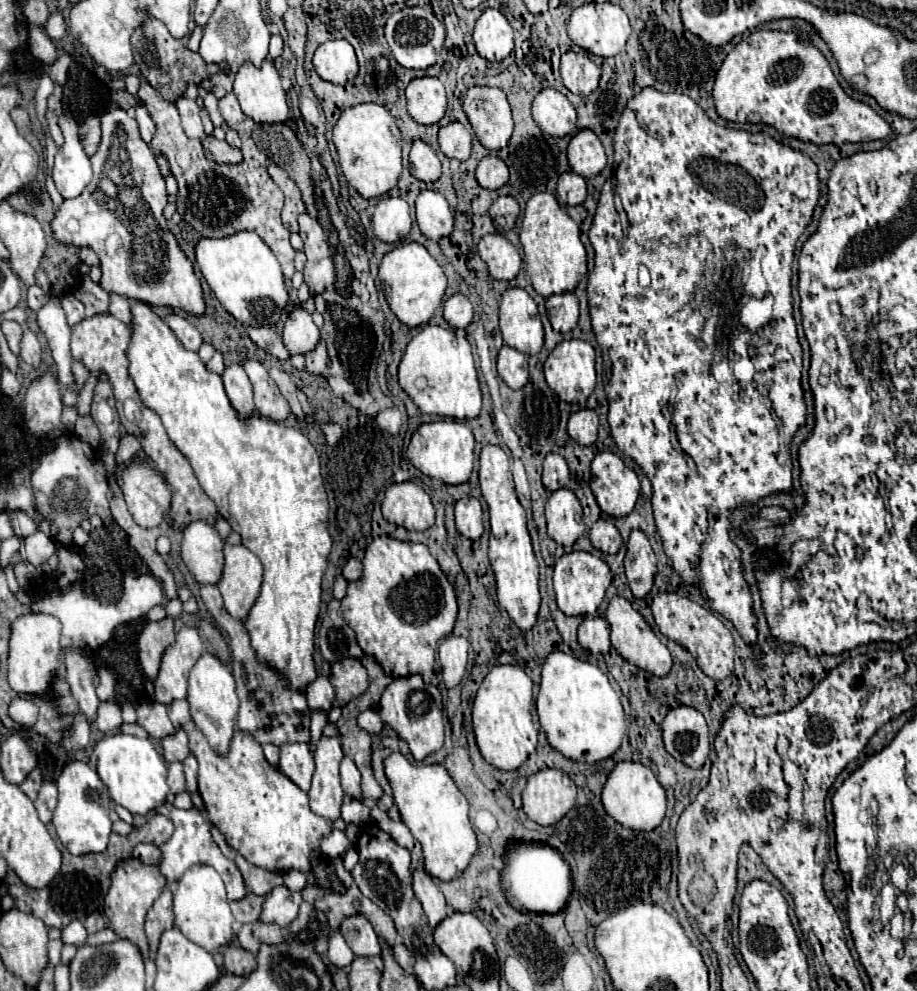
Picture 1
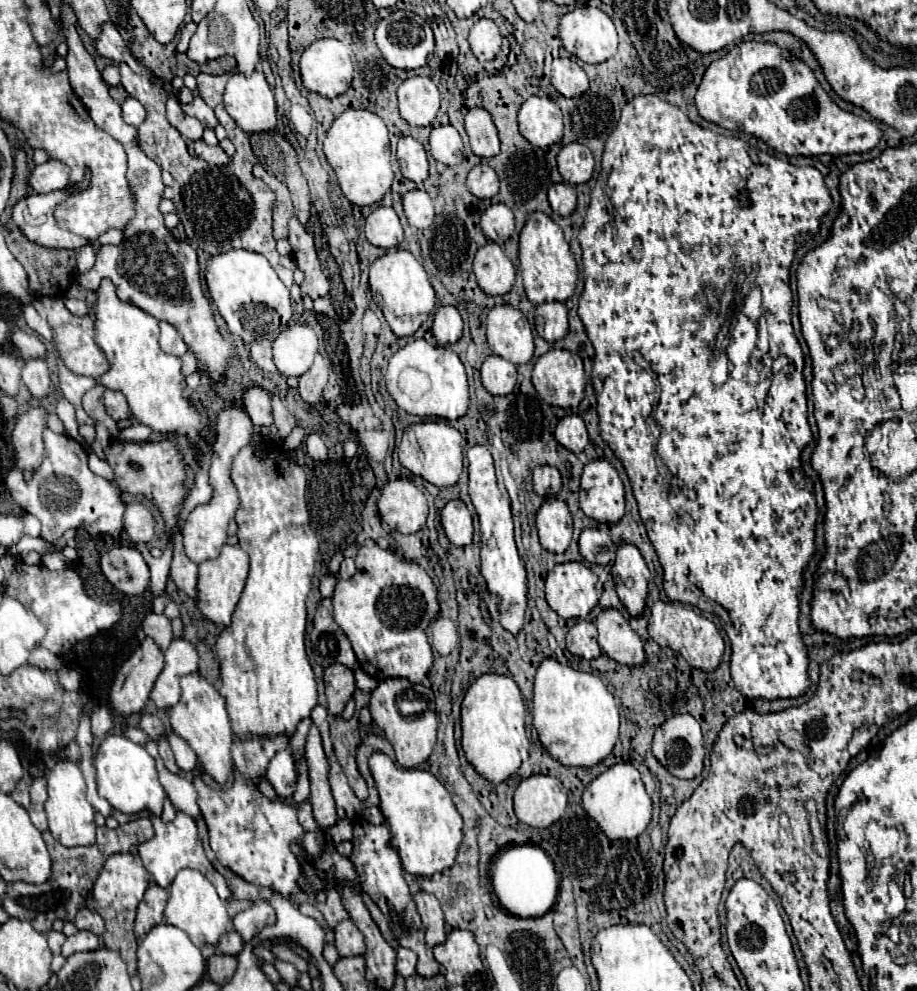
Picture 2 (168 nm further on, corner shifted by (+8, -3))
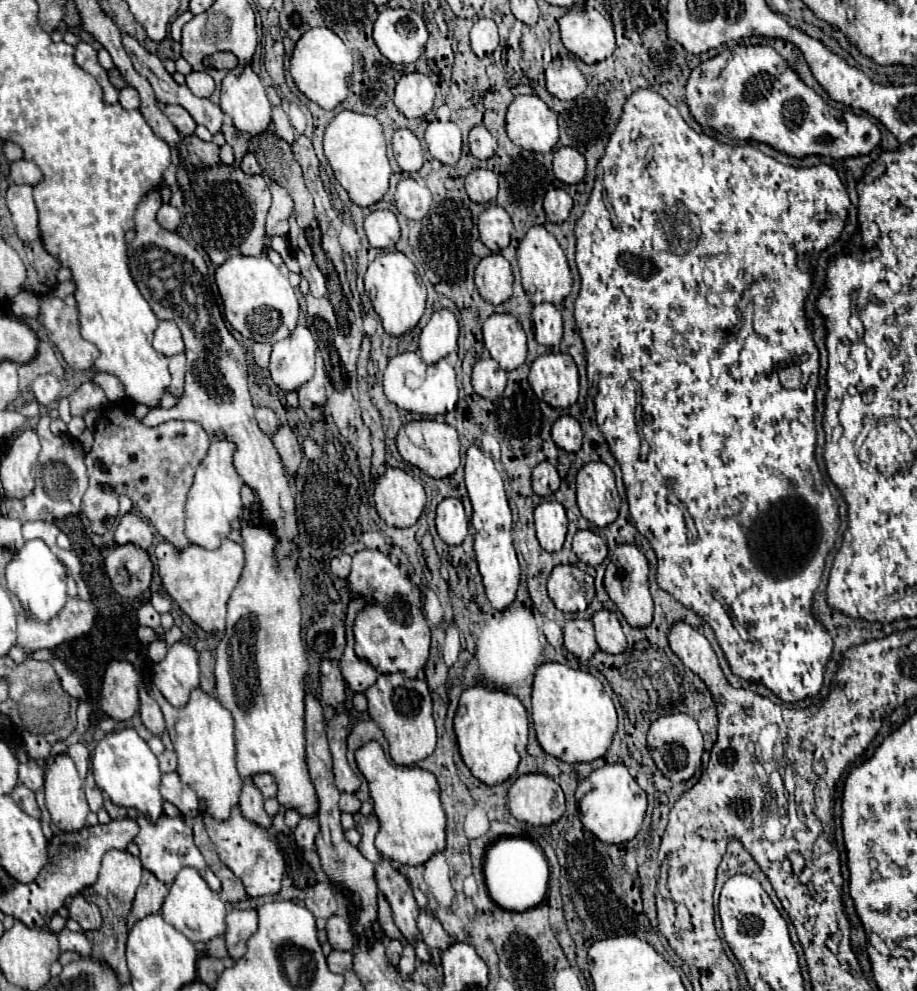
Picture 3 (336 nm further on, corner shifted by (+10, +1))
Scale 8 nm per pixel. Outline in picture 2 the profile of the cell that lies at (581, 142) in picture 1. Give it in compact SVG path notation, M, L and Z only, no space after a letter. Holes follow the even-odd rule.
M568 143L558 153L558 169L564 181L570 185L586 183L594 171L592 151L582 143Z

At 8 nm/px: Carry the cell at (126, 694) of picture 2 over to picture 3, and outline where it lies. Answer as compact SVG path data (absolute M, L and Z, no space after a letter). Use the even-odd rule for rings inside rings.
M112 661L104 673L102 711L116 721L130 719L138 711L138 685L140 675L128 661Z

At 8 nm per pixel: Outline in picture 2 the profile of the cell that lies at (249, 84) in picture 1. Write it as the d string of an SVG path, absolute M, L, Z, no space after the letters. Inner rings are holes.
M254 71L252 77L234 73L224 91L224 107L246 133L270 131L276 127L274 91L266 83L262 71Z

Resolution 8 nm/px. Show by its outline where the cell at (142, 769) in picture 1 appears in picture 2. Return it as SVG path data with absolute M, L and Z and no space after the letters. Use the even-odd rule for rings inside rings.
M108 735L96 751L94 757L96 767L96 783L98 793L118 811L132 815L140 811L152 811L156 815L162 813L162 803L166 799L166 791L158 781L158 771L154 759L142 745L132 743L124 735Z

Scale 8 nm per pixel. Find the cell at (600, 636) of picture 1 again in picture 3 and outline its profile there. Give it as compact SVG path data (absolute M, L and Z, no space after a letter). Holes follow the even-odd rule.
M572 619L564 627L564 647L576 655L578 659L590 659L592 657L592 645L594 653L598 651L598 643L594 639L594 627L590 619Z

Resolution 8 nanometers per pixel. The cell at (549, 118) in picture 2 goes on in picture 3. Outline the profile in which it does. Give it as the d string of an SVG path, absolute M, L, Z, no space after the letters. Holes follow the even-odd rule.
M520 95L506 111L506 133L526 151L548 153L558 143L556 115L538 95Z

